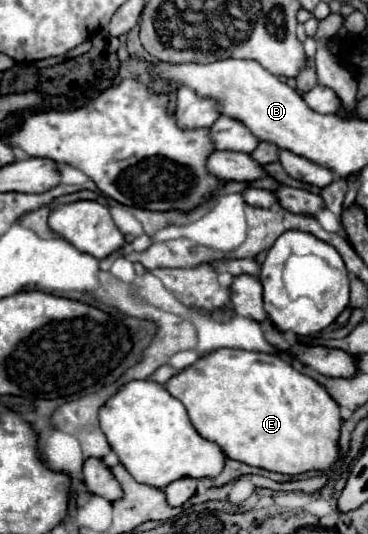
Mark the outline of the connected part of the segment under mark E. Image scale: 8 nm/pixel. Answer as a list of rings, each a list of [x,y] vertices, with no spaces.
[[[214,349],[170,377],[166,389],[182,401],[198,435],[216,443],[228,459],[286,475],[328,469],[338,459],[336,443],[342,417],[336,401],[318,381],[298,371],[282,355],[244,349]]]

